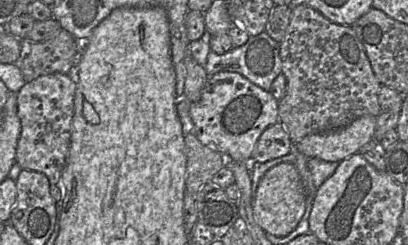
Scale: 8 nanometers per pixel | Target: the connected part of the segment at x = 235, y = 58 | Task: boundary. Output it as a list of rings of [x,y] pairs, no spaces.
[[[263,31],[257,36],[250,36],[243,46],[234,47],[225,54],[210,51],[205,70],[209,77],[220,71],[239,73],[263,90],[270,92],[274,79],[282,73],[280,43],[272,39],[266,31]]]

